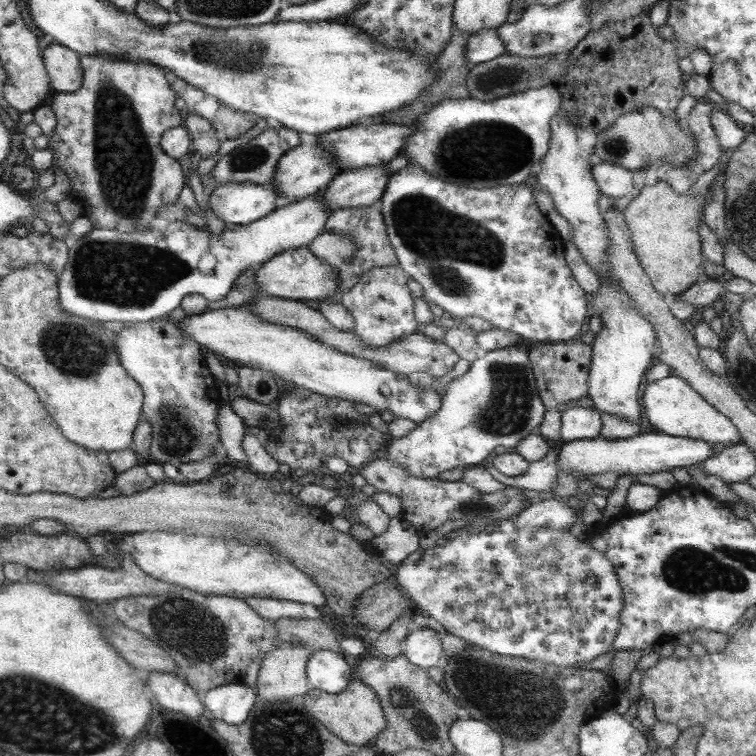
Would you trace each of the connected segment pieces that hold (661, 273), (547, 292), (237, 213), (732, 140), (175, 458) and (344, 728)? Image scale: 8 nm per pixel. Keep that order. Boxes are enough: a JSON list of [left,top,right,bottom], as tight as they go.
[[624,180,709,300],[380,165,588,343],[208,181,281,225],[710,106,749,153],[117,319,220,467],[303,679,388,747]]

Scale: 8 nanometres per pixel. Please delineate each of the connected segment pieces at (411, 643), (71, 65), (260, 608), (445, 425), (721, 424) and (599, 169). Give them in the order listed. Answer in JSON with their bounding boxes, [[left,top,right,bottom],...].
[[403,627,442,669],[43,43,84,94],[245,597,306,622],[381,348,546,478],[642,375,738,445],[593,162,633,199]]

